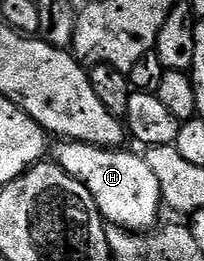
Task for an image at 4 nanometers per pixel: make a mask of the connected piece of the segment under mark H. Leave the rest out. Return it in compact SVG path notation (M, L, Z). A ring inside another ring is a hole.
M66 140L60 141L58 143L59 147L56 148L55 154L53 150L54 161L59 163L59 167L69 176L73 176L78 180L81 185L88 190L93 196L93 200L97 204L99 209L99 215L103 217L104 223L110 224L112 226L119 226L123 230L130 230L132 232L151 232L156 229L157 223L155 221L159 218L159 208L164 205L162 198L161 185L157 182L157 177L153 174L153 169L149 168L146 157L140 156L139 158L135 154L126 154L126 149L123 148L104 148L102 146L90 146L84 142L69 142Z

